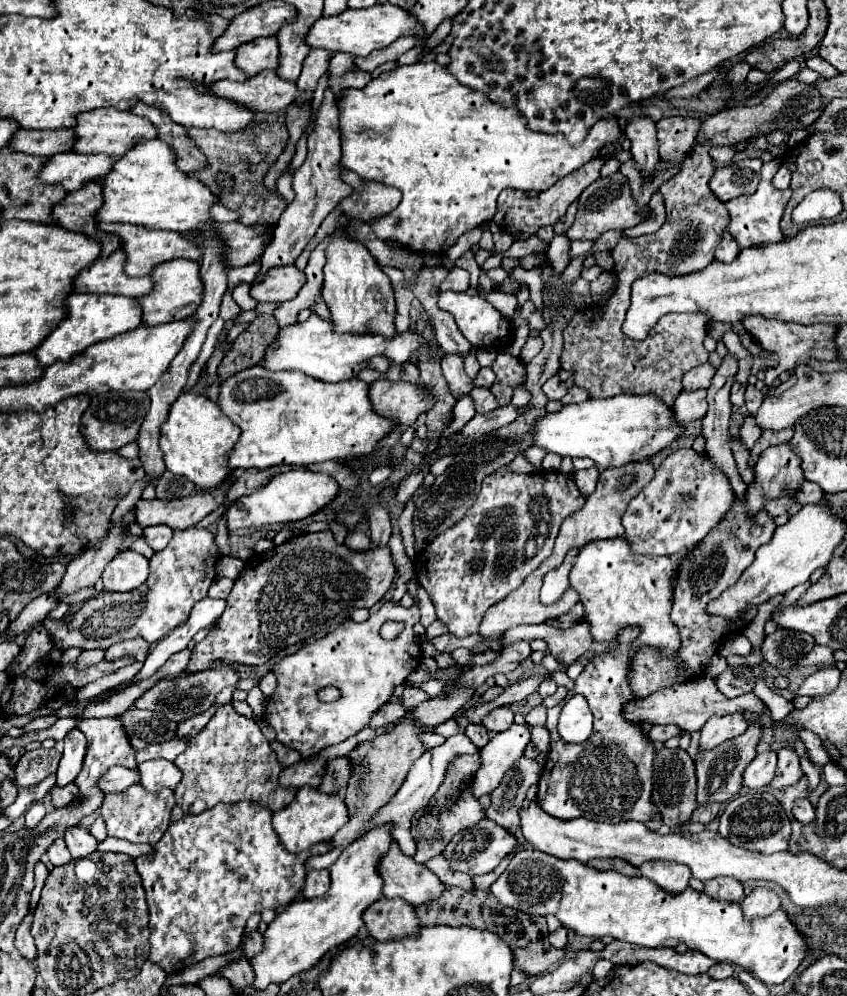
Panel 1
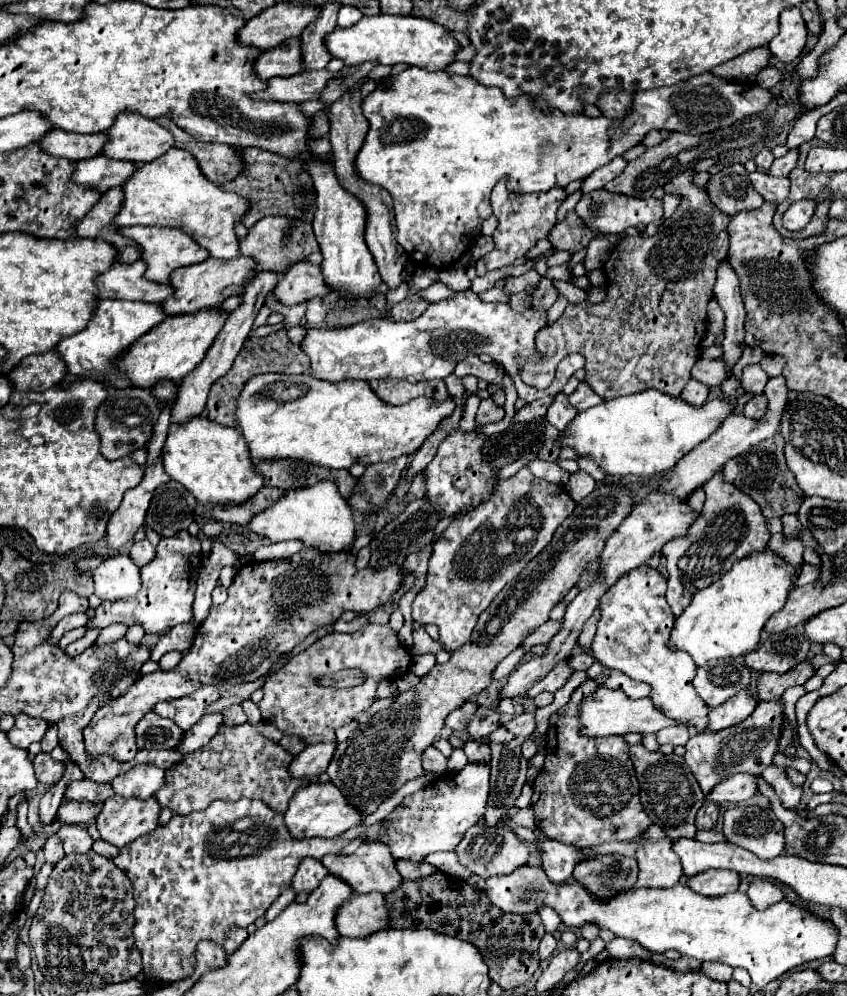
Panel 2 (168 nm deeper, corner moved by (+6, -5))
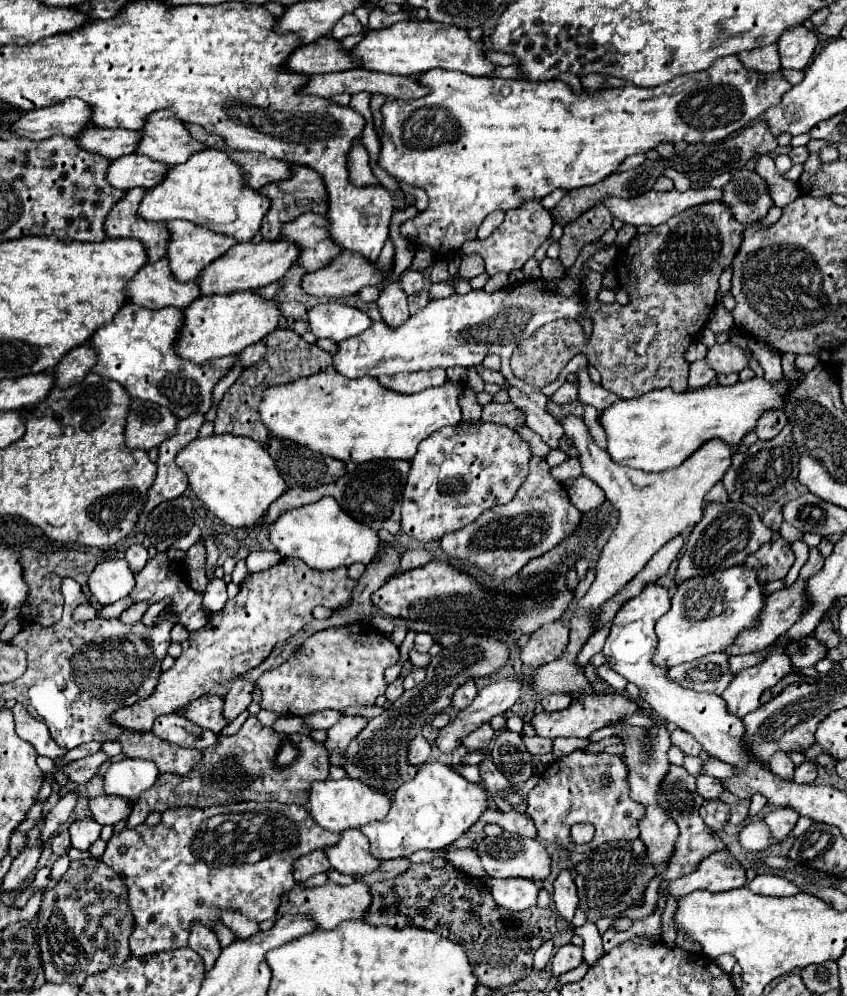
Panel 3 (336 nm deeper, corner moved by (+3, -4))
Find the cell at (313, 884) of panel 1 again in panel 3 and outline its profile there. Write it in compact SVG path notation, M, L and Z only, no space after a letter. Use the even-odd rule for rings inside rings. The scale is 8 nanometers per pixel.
M313 851L313 853L303 855L303 857L299 857L299 859L295 861L293 877L295 877L297 883L303 883L303 881L307 881L309 877L313 877L313 875L317 875L317 873L325 873L325 871L329 871L329 869L331 869L331 865L329 865L325 853L323 853L323 851Z

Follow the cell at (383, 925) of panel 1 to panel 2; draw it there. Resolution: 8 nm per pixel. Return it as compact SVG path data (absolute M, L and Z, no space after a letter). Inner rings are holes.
M354 892L336 912L336 930L340 936L362 938L384 928L388 928L388 908L380 892Z

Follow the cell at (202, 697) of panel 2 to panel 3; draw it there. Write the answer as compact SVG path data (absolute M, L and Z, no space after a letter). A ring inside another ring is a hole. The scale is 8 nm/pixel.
M203 695L203 697L191 701L187 707L177 709L175 713L181 717L187 717L195 725L203 725L205 729L209 729L213 733L221 733L221 729L227 725L227 721L223 721L221 707L223 707L221 697Z

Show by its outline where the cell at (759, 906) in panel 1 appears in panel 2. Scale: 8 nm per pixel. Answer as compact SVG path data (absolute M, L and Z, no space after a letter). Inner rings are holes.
M754 880L750 884L750 888L748 888L748 898L752 900L752 904L756 908L762 910L762 908L766 908L770 904L780 902L784 898L784 892L776 884L772 884L768 880Z

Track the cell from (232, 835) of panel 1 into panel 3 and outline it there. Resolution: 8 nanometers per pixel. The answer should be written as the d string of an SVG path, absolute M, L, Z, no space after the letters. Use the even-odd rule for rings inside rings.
M243 801L243 803L235 803L235 805L223 805L223 807L207 807L207 809L195 809L195 807L179 807L179 809L167 809L163 813L163 821L157 825L157 827L147 827L145 823L143 825L137 825L135 829L123 829L121 833L113 833L113 837L107 841L107 849L103 853L103 861L123 877L127 889L129 889L129 907L135 915L135 929L133 929L133 935L129 939L129 947L131 947L131 953L135 957L145 957L145 955L151 955L151 953L159 953L159 951L171 951L171 949L181 949L181 947L189 947L187 945L187 937L189 937L189 931L191 931L191 925L195 919L199 919L203 925L207 925L209 929L213 927L215 921L219 921L221 917L221 911L233 911L233 913L241 913L257 923L261 921L267 921L267 919L273 919L277 915L277 909L281 905L281 897L283 893L287 893L291 889L291 879L293 879L293 863L301 857L301 855L307 855L311 851L317 851L317 849L327 849L331 845L337 845L339 843L339 833L331 833L331 831L325 831L321 829L319 825L313 823L307 807L303 805L283 805L283 803L271 803L271 801Z

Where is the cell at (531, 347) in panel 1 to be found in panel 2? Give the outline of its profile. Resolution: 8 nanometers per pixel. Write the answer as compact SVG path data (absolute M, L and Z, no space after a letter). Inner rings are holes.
M684 172L664 186L666 192L680 194L682 202L672 218L662 222L662 228L654 236L626 236L618 246L614 246L604 264L608 272L606 300L600 304L568 304L564 314L554 324L540 330L536 336L536 352L542 358L538 362L520 358L520 378L524 384L538 390L547 388L554 380L558 362L570 352L580 352L586 356L586 382L604 400L636 394L648 388L656 388L674 398L680 396L684 384L690 380L690 370L700 356L698 344L706 334L706 304L712 298L716 268L728 254L726 228L730 222L726 214L720 214L720 210L712 206L706 190L690 184L692 176L694 172ZM646 372L650 372L650 378L642 380L640 376Z

